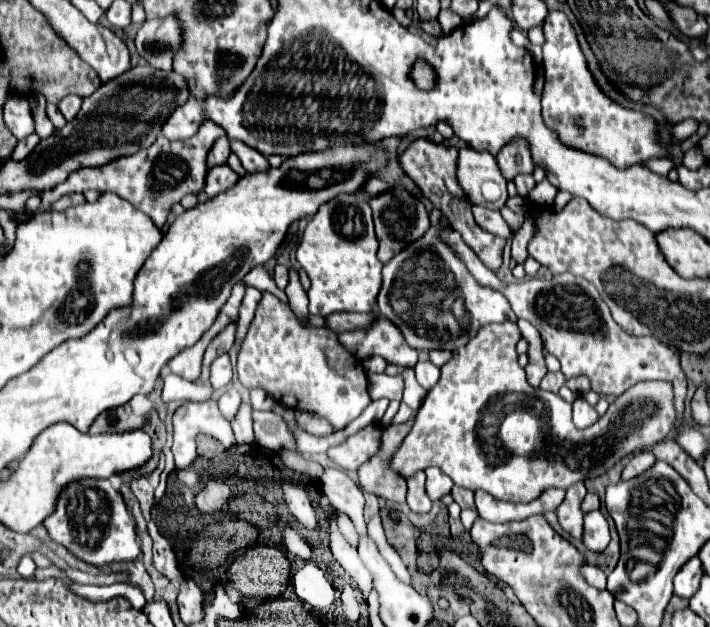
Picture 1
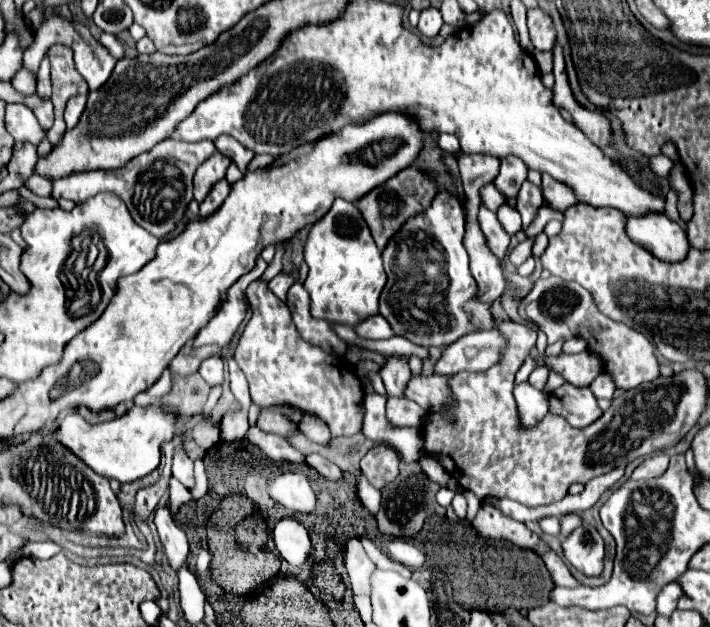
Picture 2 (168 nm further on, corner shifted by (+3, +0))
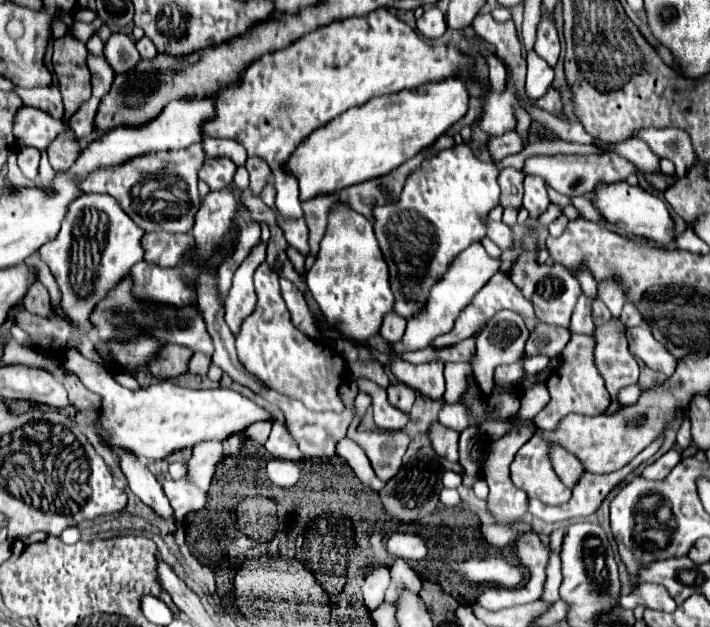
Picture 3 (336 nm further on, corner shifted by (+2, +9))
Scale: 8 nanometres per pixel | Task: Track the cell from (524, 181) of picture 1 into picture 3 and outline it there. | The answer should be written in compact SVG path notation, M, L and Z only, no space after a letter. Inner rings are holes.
M527 175L525 177L525 199L523 199L523 207L529 211L531 219L537 219L549 205L549 195L547 195L547 187L543 183L543 179L535 177L535 175Z

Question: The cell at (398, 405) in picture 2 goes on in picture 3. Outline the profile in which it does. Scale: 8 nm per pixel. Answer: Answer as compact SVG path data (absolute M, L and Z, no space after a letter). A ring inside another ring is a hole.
M359 379L359 389L369 393L373 399L373 417L375 417L375 425L379 429L401 429L409 415L401 415L401 411L395 411L389 403L387 403L387 393L383 387L375 385L369 379Z

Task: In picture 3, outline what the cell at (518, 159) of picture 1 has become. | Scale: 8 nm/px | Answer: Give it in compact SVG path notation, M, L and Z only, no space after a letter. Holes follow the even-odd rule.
M507 167L499 171L499 187L501 187L501 205L503 207L521 207L523 199L523 173L519 169Z

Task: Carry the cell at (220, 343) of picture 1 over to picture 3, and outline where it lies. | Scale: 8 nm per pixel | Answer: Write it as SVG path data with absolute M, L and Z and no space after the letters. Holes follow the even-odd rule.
M165 345L151 359L151 365L147 365L147 371L159 379L173 379L173 377L179 377L187 371L189 357L191 357L191 351L187 351L183 347Z

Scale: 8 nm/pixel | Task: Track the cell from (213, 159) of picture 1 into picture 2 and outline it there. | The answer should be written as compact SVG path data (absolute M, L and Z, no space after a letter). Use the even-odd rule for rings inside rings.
M214 152L198 170L194 176L194 200L202 202L206 198L206 192L212 188L214 182L218 182L220 178L224 178L226 168L230 166L228 156L224 156L222 152Z

